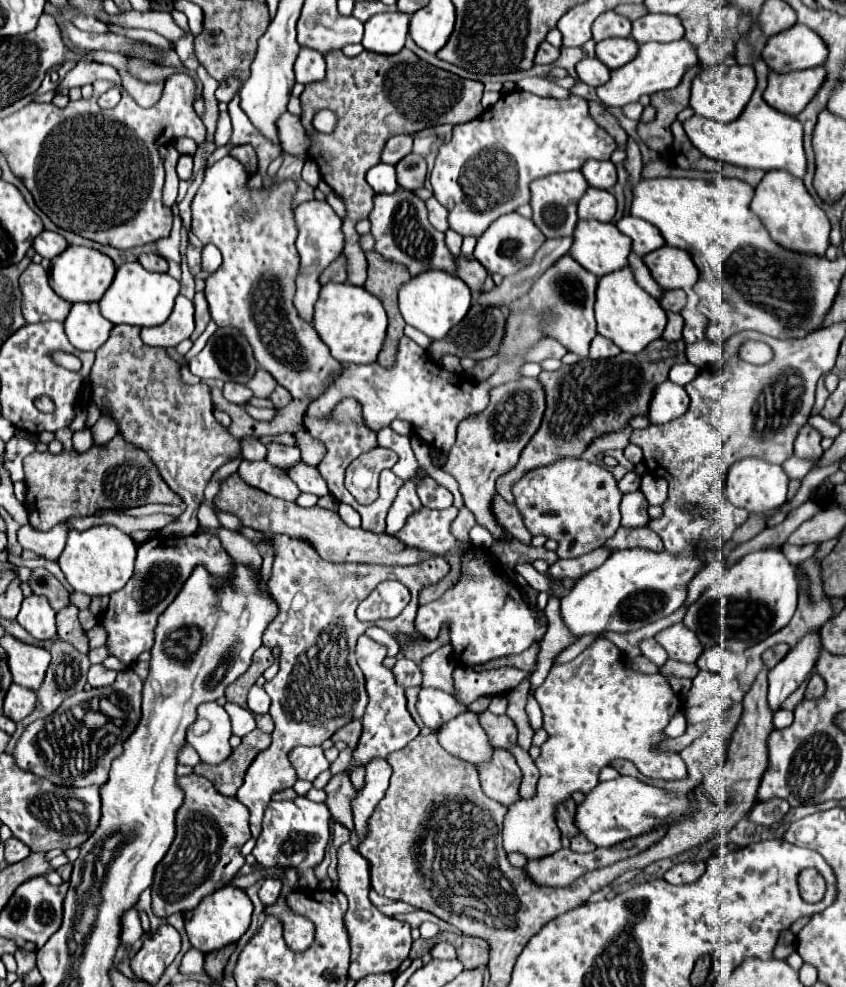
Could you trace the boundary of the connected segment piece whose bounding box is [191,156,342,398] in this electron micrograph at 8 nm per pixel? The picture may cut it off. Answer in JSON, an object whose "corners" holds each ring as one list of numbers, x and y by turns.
{"corners":[[224,156,212,168,206,168,204,182,194,196,191,204,191,229,202,242,214,244,222,252,222,266,206,280,206,300,210,306,212,320,218,326,234,326,244,332,248,338,256,362,262,370,270,372,280,386,284,386,294,398,318,398,328,386,330,378,342,372,342,364,336,362,328,350,328,346,320,340,312,324,300,322,296,312,292,310,294,298,294,280,298,270,298,252,294,248,296,242,296,224,290,208,292,196,296,192,296,184,292,180,284,180,274,184,270,190,250,190,246,186,248,174,236,158]]}

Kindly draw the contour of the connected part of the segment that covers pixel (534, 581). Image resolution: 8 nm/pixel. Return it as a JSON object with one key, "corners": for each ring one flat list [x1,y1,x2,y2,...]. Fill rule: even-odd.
{"corners":[[518,564,518,566,516,566,516,572,518,572,520,576,524,576,524,580,526,580,534,590,538,590,538,592,548,592,548,588,550,588,550,578,542,576,540,572,536,572,536,568,534,568,532,564]]}

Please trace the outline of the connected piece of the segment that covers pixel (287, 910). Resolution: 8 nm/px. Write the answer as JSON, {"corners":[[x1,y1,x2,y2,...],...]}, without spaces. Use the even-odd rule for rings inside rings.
{"corners":[[282,894,276,904,266,906,264,912,282,922,284,940,290,950,302,952,314,942,314,924,306,916,292,912,292,908,286,902,286,894]]}

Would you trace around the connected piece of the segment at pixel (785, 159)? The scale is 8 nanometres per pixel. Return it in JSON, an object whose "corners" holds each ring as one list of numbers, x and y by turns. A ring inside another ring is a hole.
{"corners":[[756,58,752,62,756,76,758,76,758,86,746,104,744,112,730,124,720,124,716,120,704,118,704,116,692,116,684,122,684,130,692,144,708,158,722,160,728,164,736,164,742,168,758,168,758,170,786,170,796,178,804,178,806,174,806,156,804,156,804,146,802,146,802,126,798,118,782,114,768,106,762,100,762,92,766,88,766,78,768,78,768,66,762,62,762,58]]}

